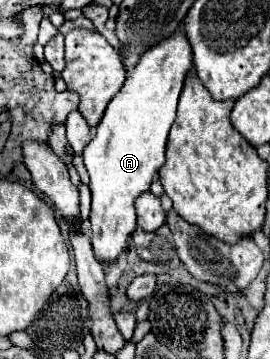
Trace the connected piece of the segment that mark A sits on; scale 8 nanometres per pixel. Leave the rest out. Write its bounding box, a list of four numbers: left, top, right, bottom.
[83,27,193,265]

